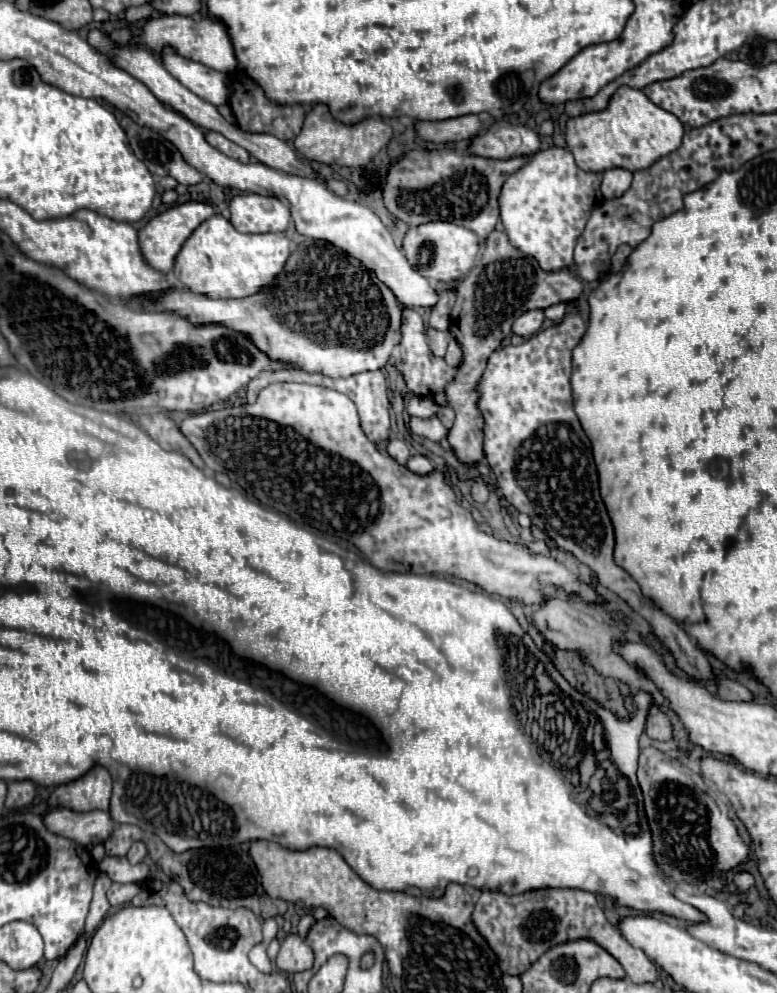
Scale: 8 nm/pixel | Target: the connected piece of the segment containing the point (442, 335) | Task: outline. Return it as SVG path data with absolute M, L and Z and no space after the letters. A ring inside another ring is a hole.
M428 328L428 344L430 344L430 350L436 354L436 356L444 356L446 352L446 346L448 346L448 340L450 340L450 332L440 332L440 330L434 330L434 328Z

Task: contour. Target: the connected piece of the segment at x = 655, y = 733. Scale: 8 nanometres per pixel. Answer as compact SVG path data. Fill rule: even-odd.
M652 706L650 712L648 712L646 734L654 740L660 740L660 742L670 742L672 740L672 726L670 726L666 714L662 714L658 710L658 706Z

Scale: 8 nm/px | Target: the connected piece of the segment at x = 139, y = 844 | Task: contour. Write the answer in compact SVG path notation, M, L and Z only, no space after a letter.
M136 840L136 842L130 846L126 858L130 858L130 862L142 862L142 860L146 858L146 844L144 844L142 840Z

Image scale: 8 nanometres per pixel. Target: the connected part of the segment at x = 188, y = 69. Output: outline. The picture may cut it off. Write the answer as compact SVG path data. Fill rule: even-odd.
M164 46L160 50L160 62L174 78L178 78L178 82L182 82L182 86L186 86L202 100L214 106L226 104L226 74L180 56L172 46Z

